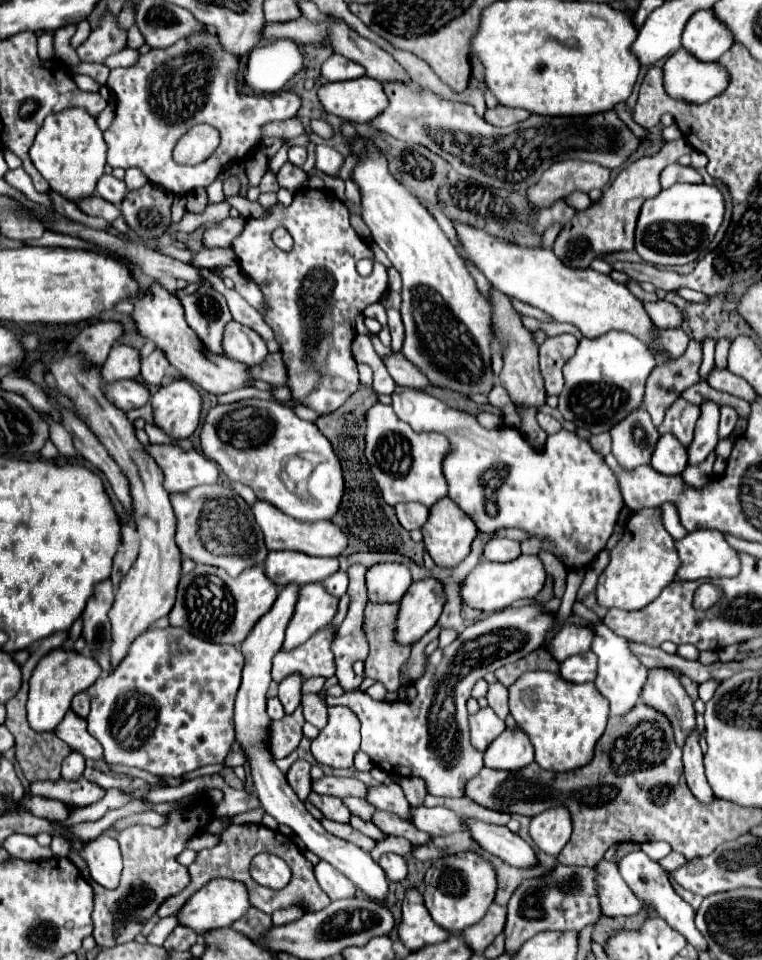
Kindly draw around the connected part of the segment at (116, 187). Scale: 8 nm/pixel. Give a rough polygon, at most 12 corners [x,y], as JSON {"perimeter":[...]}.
{"perimeter":[[104,174],[96,194],[112,204],[120,204],[126,196],[124,180]]}

